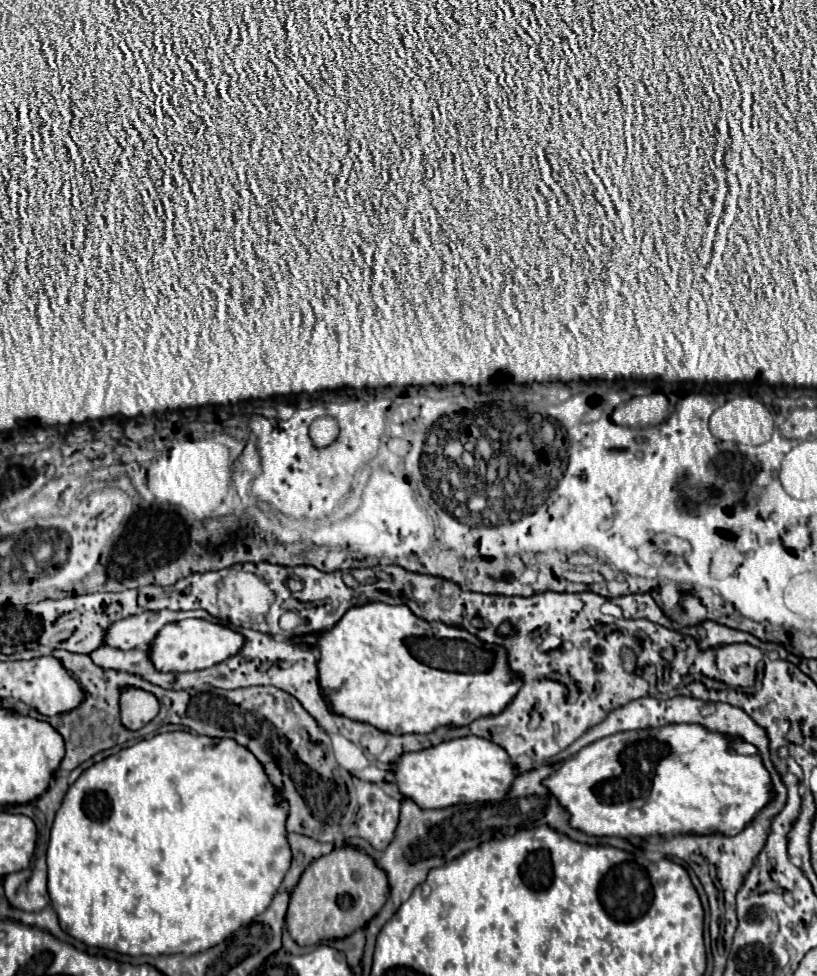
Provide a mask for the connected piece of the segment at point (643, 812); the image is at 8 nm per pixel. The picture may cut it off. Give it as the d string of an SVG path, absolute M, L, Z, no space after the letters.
M666 724L662 728L612 734L560 762L556 772L544 780L544 786L572 814L572 828L592 836L618 838L668 834L736 836L752 820L756 820L758 812L776 796L770 772L764 768L762 756L754 744L748 744L740 736L730 738L720 732L712 732L702 724Z

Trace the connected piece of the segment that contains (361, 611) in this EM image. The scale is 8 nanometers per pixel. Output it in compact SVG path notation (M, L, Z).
M370 602L364 606L354 606L350 608L344 618L330 630L324 632L318 640L318 650L320 650L320 658L318 658L318 678L320 678L320 688L322 694L330 706L332 712L348 716L352 720L358 722L368 722L372 726L376 726L382 732L388 734L430 734L440 726L452 726L452 728L460 728L460 726L468 726L470 722L474 722L480 716L496 716L500 714L516 696L516 692L520 690L522 680L514 678L514 670L508 666L508 658L506 658L506 650L504 648L494 648L494 644L484 644L478 636L472 636L470 632L464 632L464 628L456 628L456 626L446 626L444 622L426 622L420 620L406 604L382 604L382 602Z

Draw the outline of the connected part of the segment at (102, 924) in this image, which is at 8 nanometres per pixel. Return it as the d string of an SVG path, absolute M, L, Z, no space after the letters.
M164 732L156 734L148 740L140 740L134 746L122 748L120 752L96 762L88 770L80 774L80 778L66 792L60 810L56 812L52 834L48 842L48 892L52 900L52 908L58 914L60 928L68 932L72 938L98 948L108 948L128 956L160 956L160 954L196 954L204 952L228 936L232 936L240 926L248 924L254 916L264 912L278 886L282 884L290 862L292 850L286 838L286 818L288 818L288 802L280 800L280 792L268 784L268 774L264 766L248 752L248 748L236 744L232 738L212 740L210 736L196 736L190 732Z

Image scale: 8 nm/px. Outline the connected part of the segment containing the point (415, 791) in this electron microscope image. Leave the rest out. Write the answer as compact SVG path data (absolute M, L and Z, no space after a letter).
M480 736L456 738L420 752L408 752L394 762L394 782L400 792L420 808L448 808L454 804L502 800L512 790L512 780L516 776L518 770L510 762L506 750Z

